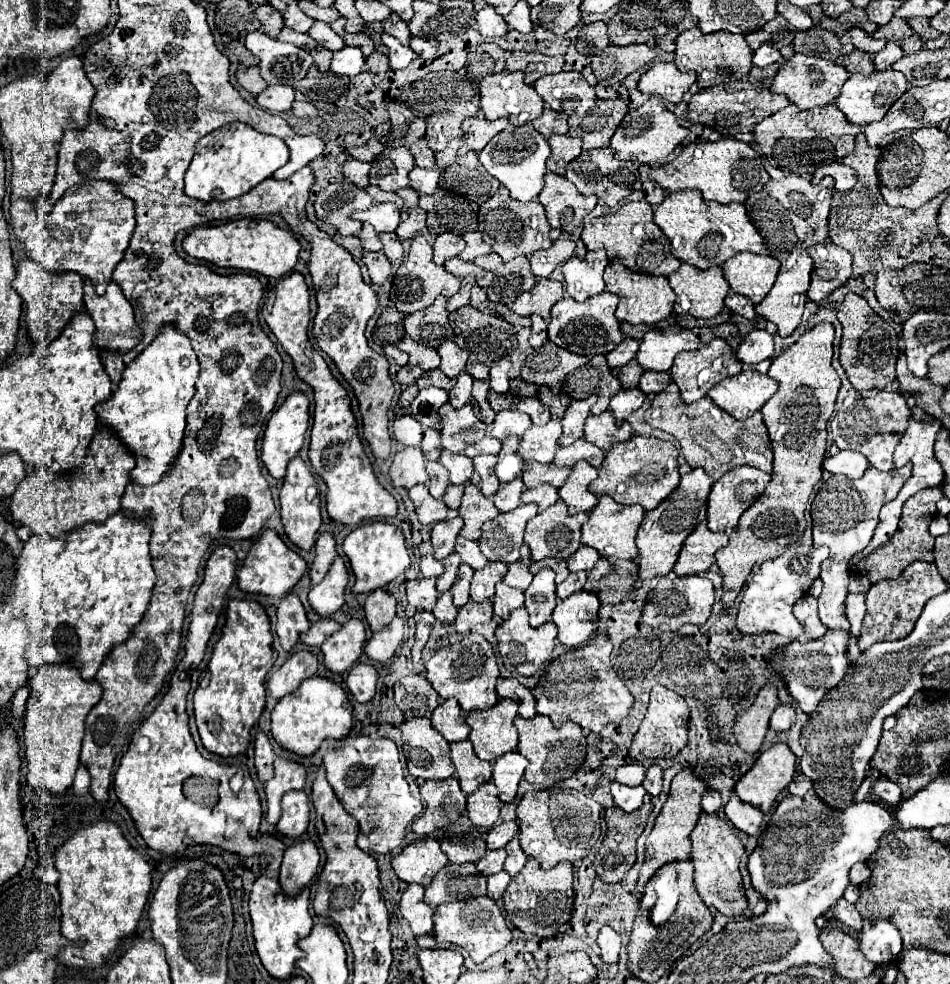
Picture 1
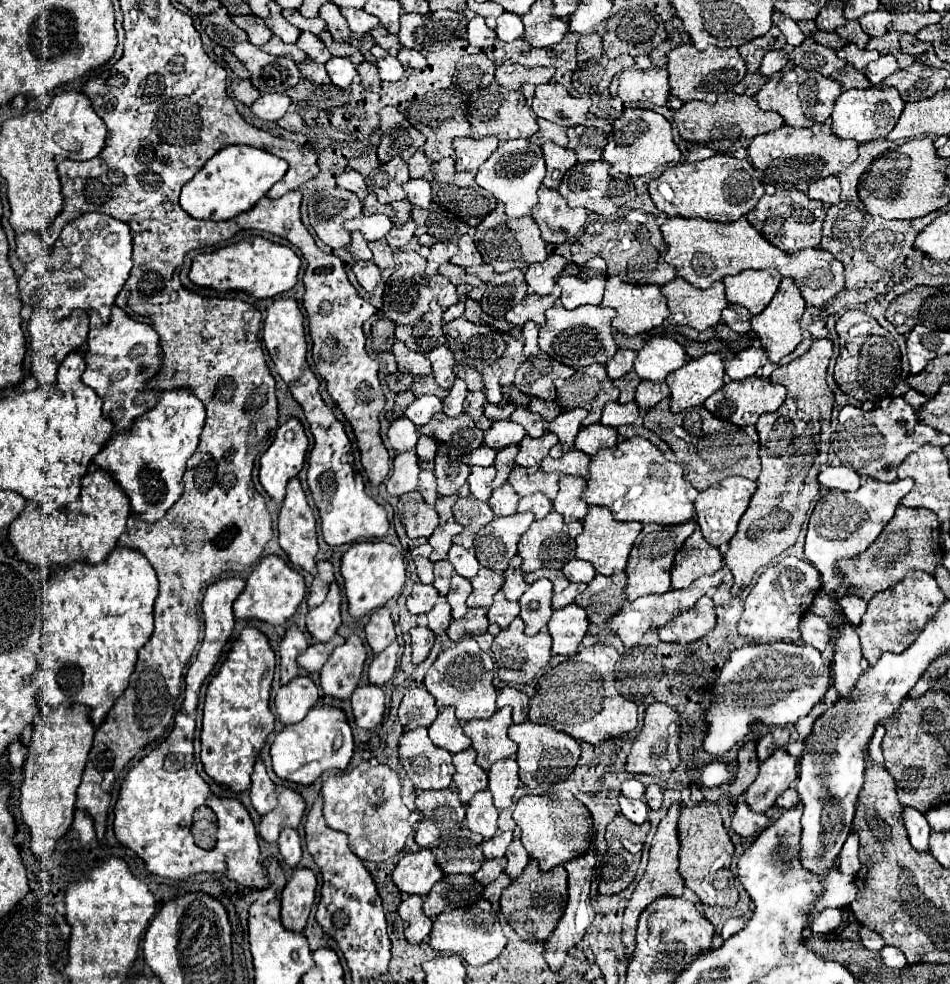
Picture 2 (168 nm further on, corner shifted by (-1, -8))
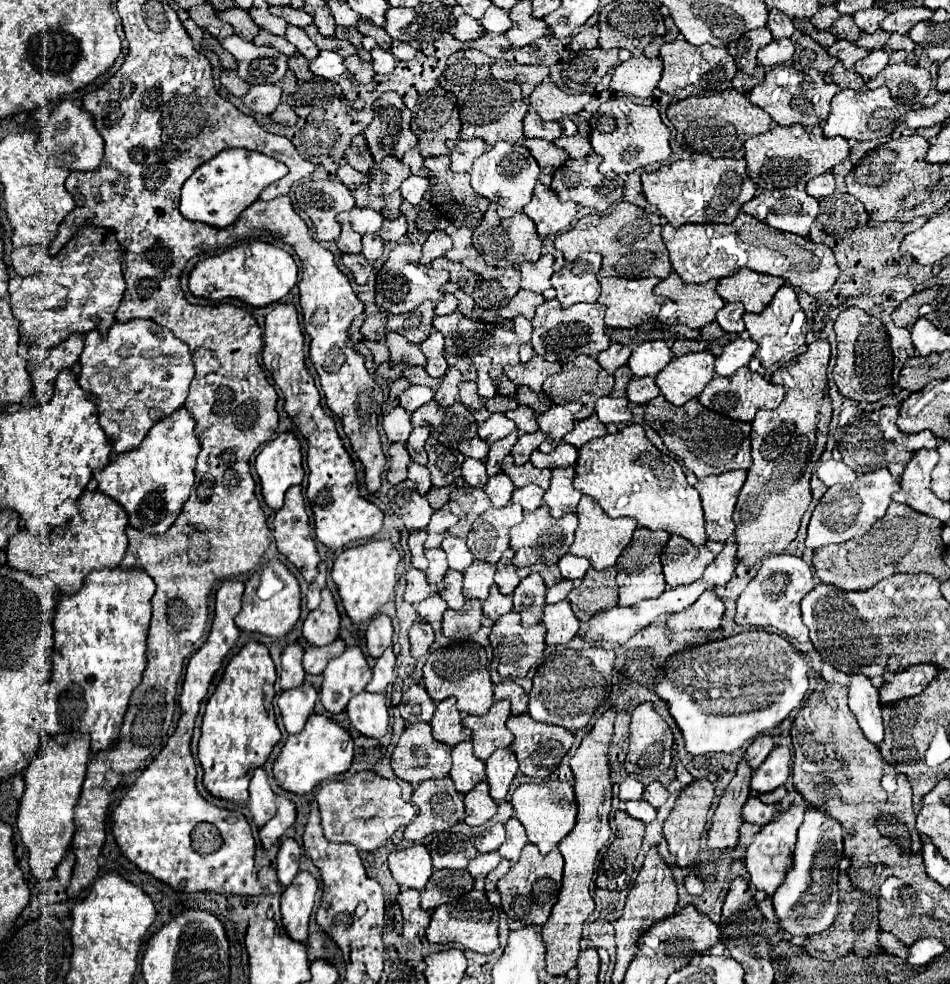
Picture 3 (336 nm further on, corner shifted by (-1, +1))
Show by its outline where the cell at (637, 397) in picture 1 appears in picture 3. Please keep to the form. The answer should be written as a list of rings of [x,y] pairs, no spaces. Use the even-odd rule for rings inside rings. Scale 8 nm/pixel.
[[[599,398],[595,404],[595,414],[599,416],[599,420],[603,424],[621,424],[621,422],[631,422],[633,412],[629,408],[629,400],[627,398]]]

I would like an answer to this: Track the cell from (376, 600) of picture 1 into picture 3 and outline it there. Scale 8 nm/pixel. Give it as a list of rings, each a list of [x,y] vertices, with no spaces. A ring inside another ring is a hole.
[[[377,614],[371,618],[367,632],[367,650],[373,658],[379,658],[383,654],[383,650],[387,646],[391,646],[391,638],[393,638],[393,624],[391,618],[387,614]]]

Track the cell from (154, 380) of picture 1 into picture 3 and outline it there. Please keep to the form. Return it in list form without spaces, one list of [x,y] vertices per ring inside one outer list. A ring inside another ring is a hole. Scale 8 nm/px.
[[[181,406],[173,414],[157,420],[137,448],[111,454],[109,464],[93,472],[93,478],[97,480],[97,490],[111,496],[127,510],[131,526],[145,534],[161,534],[173,524],[189,498],[199,452],[201,442],[195,434],[195,418],[189,408]]]

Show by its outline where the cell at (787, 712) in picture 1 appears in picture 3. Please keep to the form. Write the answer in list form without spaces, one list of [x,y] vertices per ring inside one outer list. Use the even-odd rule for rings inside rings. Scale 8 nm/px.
[[[763,734],[759,738],[755,738],[755,742],[745,750],[745,760],[751,768],[759,768],[759,764],[769,756],[769,752],[773,750],[773,736],[771,734]]]

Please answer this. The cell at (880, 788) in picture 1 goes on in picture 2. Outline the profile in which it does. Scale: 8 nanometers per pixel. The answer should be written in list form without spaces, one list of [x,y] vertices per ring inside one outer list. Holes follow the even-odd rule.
[[[905,807],[905,825],[909,831],[909,841],[919,853],[929,853],[929,823],[925,821],[923,813],[917,813],[911,807]]]

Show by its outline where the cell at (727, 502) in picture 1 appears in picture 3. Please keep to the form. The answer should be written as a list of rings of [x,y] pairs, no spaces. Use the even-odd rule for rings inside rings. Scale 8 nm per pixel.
[[[733,470],[729,474],[709,476],[695,484],[705,510],[705,530],[709,540],[725,542],[735,532],[733,508],[737,504],[739,490],[747,478],[745,470]]]

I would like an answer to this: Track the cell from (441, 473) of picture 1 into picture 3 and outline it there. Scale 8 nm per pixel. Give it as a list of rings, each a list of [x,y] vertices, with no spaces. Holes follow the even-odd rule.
[[[417,462],[409,464],[409,480],[417,486],[417,492],[421,492],[421,496],[425,496],[433,486],[429,478],[429,470]]]

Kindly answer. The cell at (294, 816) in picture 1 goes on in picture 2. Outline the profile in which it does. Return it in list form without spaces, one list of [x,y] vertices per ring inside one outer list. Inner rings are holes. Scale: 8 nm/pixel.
[[[283,829],[279,837],[279,851],[287,867],[297,867],[301,859],[301,839],[295,829]]]

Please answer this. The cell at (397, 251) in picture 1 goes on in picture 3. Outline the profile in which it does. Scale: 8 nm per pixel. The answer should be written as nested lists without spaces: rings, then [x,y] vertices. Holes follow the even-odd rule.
[[[365,234],[363,236],[363,256],[369,262],[375,262],[383,256],[383,240],[379,234]]]

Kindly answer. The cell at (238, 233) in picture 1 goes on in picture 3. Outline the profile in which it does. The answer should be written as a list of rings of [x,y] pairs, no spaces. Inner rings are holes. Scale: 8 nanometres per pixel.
[[[245,240],[221,254],[199,260],[189,274],[189,290],[199,298],[221,302],[225,298],[239,298],[251,306],[267,306],[281,300],[297,284],[297,264],[283,248],[261,242]]]

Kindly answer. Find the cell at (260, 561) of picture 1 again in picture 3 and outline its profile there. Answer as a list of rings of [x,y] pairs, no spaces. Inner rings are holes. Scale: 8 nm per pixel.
[[[269,560],[267,566],[273,568],[275,574],[279,574],[281,582],[285,584],[285,588],[275,594],[273,598],[269,600],[259,600],[257,598],[257,586],[259,586],[259,576],[261,576],[261,570],[253,572],[249,576],[249,580],[245,582],[245,592],[243,592],[243,608],[241,612],[235,616],[235,624],[241,628],[241,630],[247,630],[247,632],[261,632],[261,634],[267,634],[267,636],[273,636],[273,638],[283,638],[293,626],[295,622],[299,620],[299,614],[301,614],[301,590],[299,590],[299,582],[297,578],[289,572],[289,568],[281,562],[281,560]]]

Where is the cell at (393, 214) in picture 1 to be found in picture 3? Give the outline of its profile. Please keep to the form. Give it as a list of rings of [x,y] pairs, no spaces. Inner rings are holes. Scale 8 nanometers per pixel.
[[[353,208],[353,210],[341,212],[337,216],[337,220],[341,224],[345,224],[345,222],[353,224],[353,230],[359,232],[361,236],[369,234],[369,232],[379,232],[383,226],[383,214],[375,212],[371,208]]]

